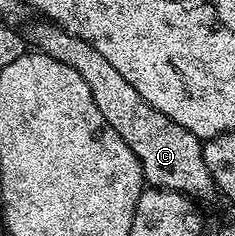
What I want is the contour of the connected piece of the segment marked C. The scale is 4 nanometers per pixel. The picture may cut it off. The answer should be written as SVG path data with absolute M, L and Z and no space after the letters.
M37 19L34 25L23 29L23 36L36 52L79 71L83 83L87 83L91 91L91 99L95 99L95 107L103 111L103 119L115 127L119 139L135 151L135 159L141 161L141 176L152 188L170 189L194 199L202 199L214 192L212 175L203 159L202 138L191 135L191 131L167 119L163 111L155 111L155 107L151 107L151 103L147 103L143 95L139 95L139 91L135 91L115 67L111 67L111 62L91 47L91 43L43 19Z

